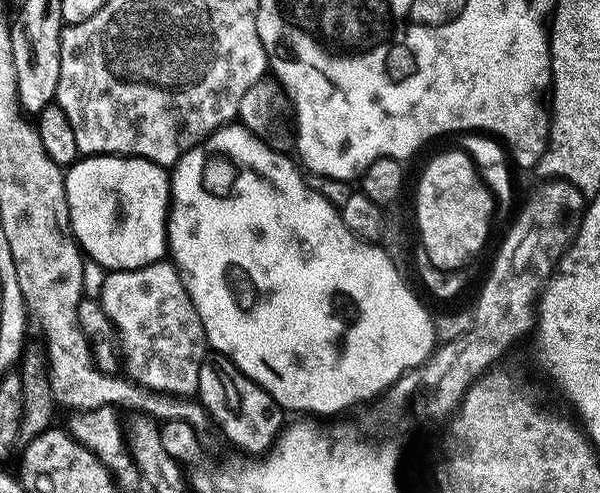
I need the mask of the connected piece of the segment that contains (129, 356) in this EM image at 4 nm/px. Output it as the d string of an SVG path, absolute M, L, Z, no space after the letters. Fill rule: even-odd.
M161 260L137 270L105 273L98 301L116 328L127 377L163 394L192 396L198 388L198 368L206 357L202 320L171 261Z

